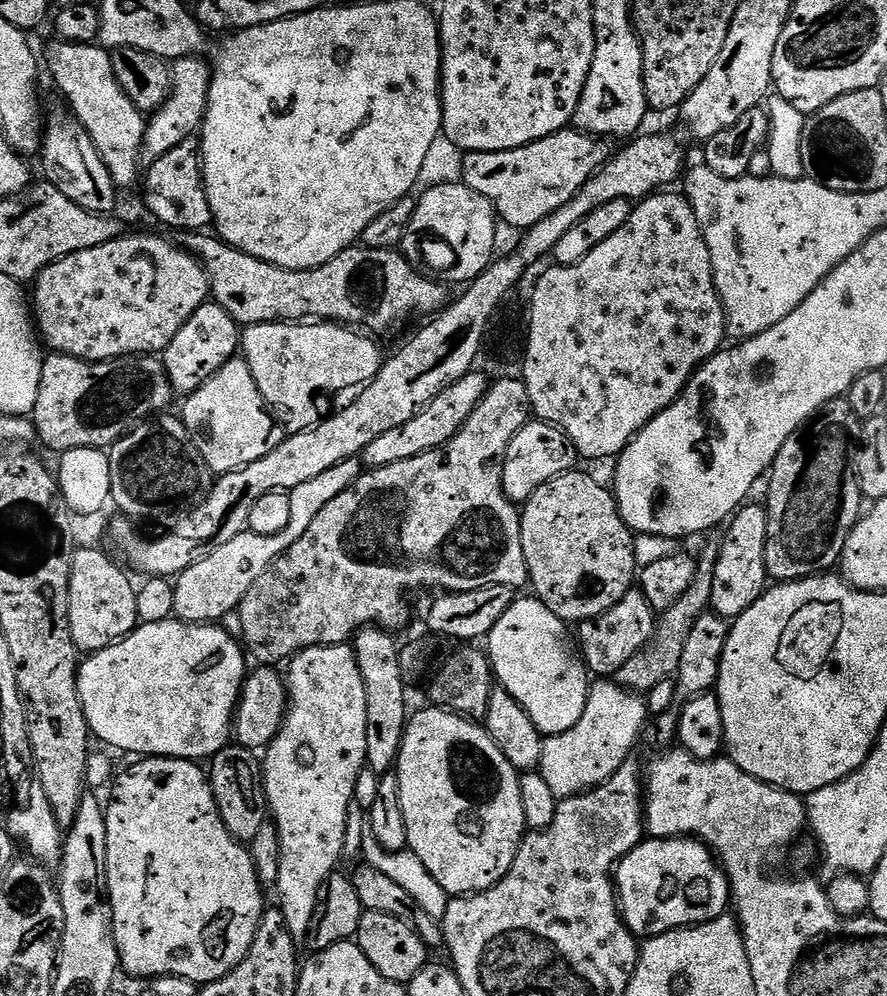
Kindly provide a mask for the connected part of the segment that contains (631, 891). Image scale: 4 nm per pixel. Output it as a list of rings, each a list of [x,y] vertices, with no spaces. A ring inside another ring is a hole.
[[[645,838],[630,854],[621,858],[614,869],[616,898],[620,905],[620,916],[625,926],[637,938],[651,938],[673,932],[675,928],[691,928],[693,924],[705,924],[725,915],[730,908],[728,876],[711,848],[702,840],[677,838],[657,840]]]

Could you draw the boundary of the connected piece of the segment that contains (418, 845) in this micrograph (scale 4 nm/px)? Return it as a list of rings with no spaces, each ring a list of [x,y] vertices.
[[[427,706],[421,712],[411,713],[408,725],[404,728],[404,737],[400,753],[396,755],[396,766],[394,775],[396,785],[398,785],[398,795],[400,795],[400,805],[402,806],[402,818],[406,818],[406,838],[408,848],[422,861],[422,866],[430,870],[430,878],[442,886],[442,890],[448,892],[449,897],[453,896],[473,896],[475,892],[485,892],[490,890],[514,866],[514,858],[520,849],[520,843],[524,841],[526,835],[526,825],[522,814],[522,794],[520,793],[520,776],[516,768],[510,762],[506,762],[506,754],[498,750],[494,738],[490,738],[487,728],[481,726],[477,721],[470,720],[466,716],[459,716],[457,712],[447,712],[444,708]]]

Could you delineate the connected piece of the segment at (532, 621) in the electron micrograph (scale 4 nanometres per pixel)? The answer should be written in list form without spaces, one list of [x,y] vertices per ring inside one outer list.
[[[513,599],[510,610],[498,618],[494,630],[486,637],[486,655],[492,662],[492,670],[499,687],[504,688],[530,714],[530,722],[534,722],[541,737],[562,734],[582,718],[582,710],[586,710],[586,698],[590,687],[590,673],[581,657],[568,649],[564,639],[568,636],[569,625],[559,620],[541,600]]]

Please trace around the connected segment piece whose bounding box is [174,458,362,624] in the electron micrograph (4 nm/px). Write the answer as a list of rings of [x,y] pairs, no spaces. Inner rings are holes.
[[[353,458],[342,462],[338,466],[326,470],[326,474],[318,474],[318,478],[310,478],[310,482],[302,482],[302,486],[298,486],[294,491],[288,493],[288,497],[290,498],[290,522],[287,523],[286,530],[282,530],[278,534],[266,534],[265,536],[245,530],[237,534],[234,538],[230,538],[230,542],[218,544],[211,552],[205,552],[201,560],[194,561],[185,572],[175,577],[175,619],[182,620],[186,624],[210,624],[223,621],[223,616],[228,616],[231,612],[233,615],[233,613],[239,609],[242,598],[248,593],[250,586],[254,586],[254,582],[260,575],[265,572],[286,549],[290,546],[294,546],[294,542],[298,542],[298,538],[302,538],[302,534],[306,534],[306,530],[310,530],[310,522],[314,522],[314,518],[320,513],[322,506],[326,506],[326,502],[338,498],[338,494],[342,494],[342,490],[346,490],[361,475],[362,464],[359,459]]]

